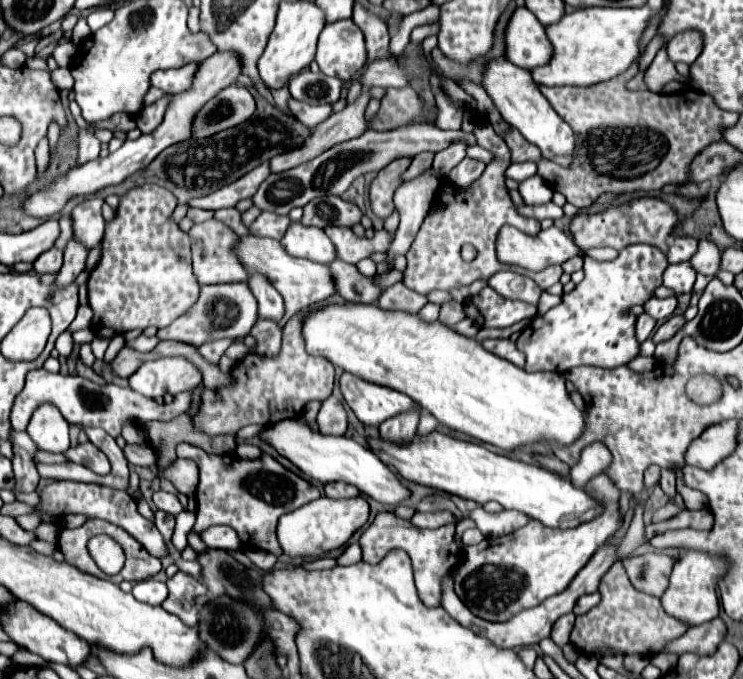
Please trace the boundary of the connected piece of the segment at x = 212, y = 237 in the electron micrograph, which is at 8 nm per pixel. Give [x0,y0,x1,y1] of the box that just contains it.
[188,220,248,286]

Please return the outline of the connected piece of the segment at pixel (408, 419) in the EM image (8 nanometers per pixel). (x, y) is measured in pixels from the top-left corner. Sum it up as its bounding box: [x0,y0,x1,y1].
[380,412,420,444]

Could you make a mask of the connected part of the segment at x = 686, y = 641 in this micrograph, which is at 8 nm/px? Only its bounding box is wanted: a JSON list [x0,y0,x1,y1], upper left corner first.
[664,620,726,654]

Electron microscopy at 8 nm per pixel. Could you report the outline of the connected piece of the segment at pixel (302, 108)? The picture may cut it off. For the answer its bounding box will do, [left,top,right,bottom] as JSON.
[288,100,332,126]

